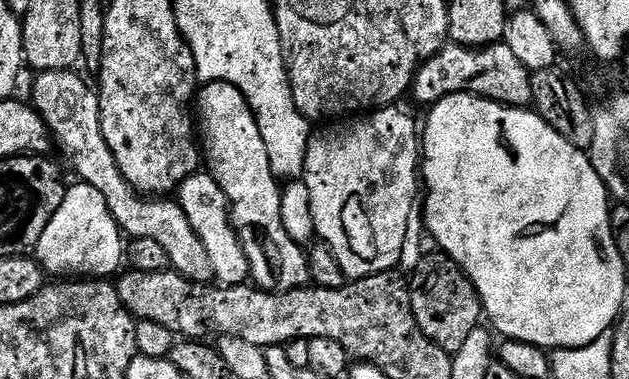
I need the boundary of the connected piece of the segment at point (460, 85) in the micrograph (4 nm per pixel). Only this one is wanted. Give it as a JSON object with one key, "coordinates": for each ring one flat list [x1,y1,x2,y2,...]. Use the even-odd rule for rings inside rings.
{"coordinates":[[447,42,432,58,421,64,414,76,412,96,425,106,438,104,452,94,471,92,473,96,482,96,485,100,494,100,505,104,507,108,529,109,533,105,532,74,516,58,512,46,505,42,490,44,487,48,466,48,463,44]]}

